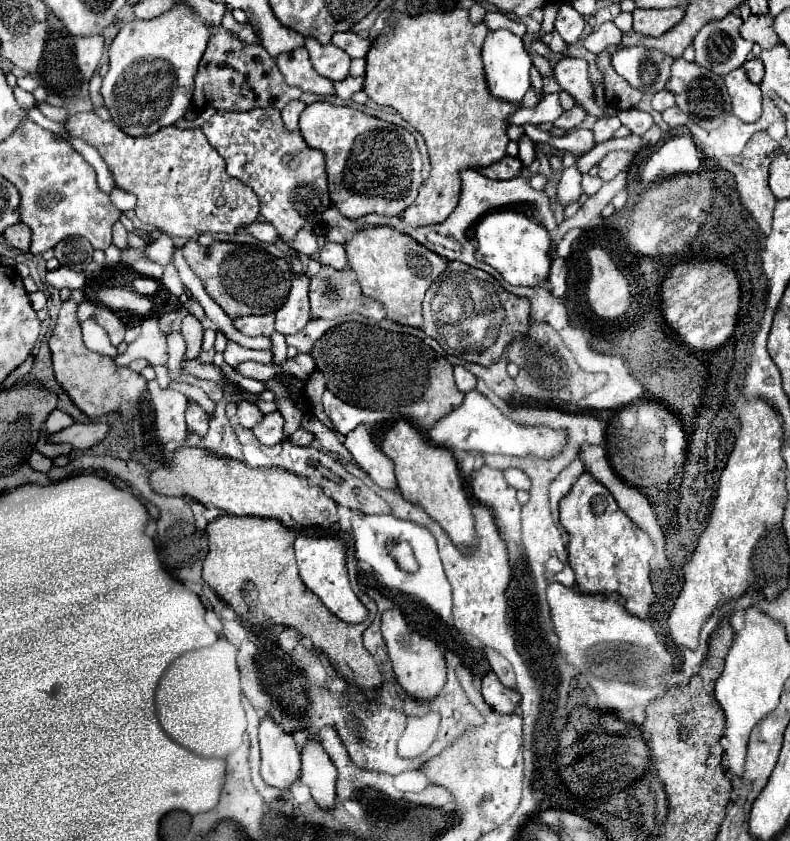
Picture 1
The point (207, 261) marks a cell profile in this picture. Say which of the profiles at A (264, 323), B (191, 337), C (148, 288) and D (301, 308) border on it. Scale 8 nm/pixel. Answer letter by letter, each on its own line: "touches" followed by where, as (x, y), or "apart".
A: touches (254, 314)
B: apart
C: apart
D: touches (287, 295)

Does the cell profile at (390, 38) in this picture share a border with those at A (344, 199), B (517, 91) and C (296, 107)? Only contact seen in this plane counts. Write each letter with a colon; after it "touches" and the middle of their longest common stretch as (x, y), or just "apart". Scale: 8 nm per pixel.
A: touches (414, 200)
B: touches (486, 80)
C: apart

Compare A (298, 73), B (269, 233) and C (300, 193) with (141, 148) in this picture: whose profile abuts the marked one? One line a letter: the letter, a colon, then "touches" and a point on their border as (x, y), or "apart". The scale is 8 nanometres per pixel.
A: apart
B: touches (248, 223)
C: touches (228, 172)

